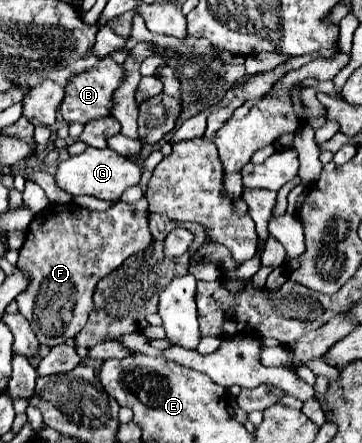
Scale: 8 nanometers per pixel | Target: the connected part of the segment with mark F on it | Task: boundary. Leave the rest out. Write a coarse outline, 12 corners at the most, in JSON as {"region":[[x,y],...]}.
{"region":[[145,197],[37,213],[17,303],[39,343],[87,323],[97,281],[149,245]]}

